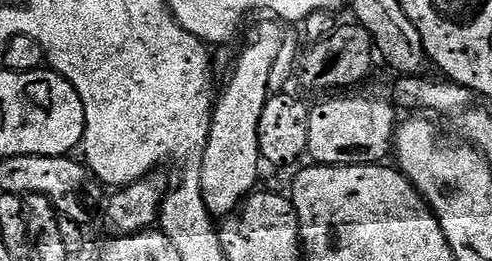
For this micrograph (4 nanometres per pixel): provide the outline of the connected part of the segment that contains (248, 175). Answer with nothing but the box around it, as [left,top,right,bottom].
[200,18,286,220]

